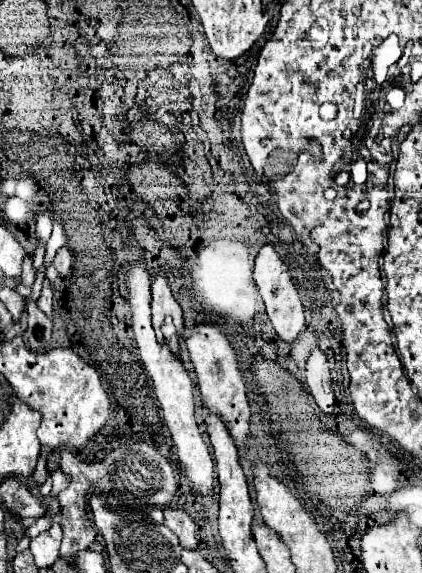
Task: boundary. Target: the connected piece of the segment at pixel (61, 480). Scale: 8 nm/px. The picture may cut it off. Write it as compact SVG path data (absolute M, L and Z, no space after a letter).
M56 469L54 473L52 473L52 479L54 479L54 487L52 487L52 495L56 497L64 487L67 487L69 485L69 479L64 474L62 469Z

